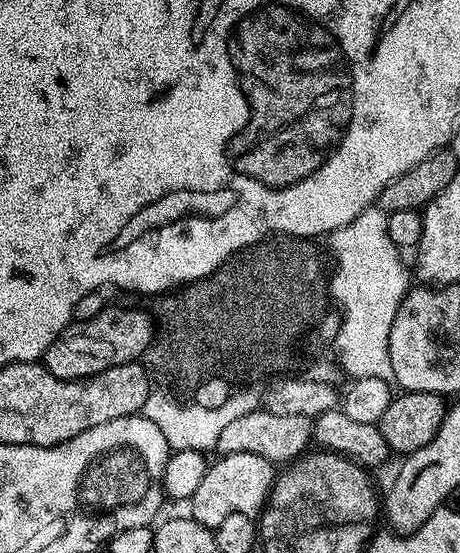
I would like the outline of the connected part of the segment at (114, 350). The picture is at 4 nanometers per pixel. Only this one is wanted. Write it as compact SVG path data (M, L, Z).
M110 305L105 306L104 311L94 317L68 324L68 328L56 338L54 345L46 349L42 360L44 368L54 373L54 377L59 379L84 379L87 375L97 375L99 371L105 371L114 365L137 362L153 341L152 325L154 325L154 319L150 316L135 312L115 311Z

